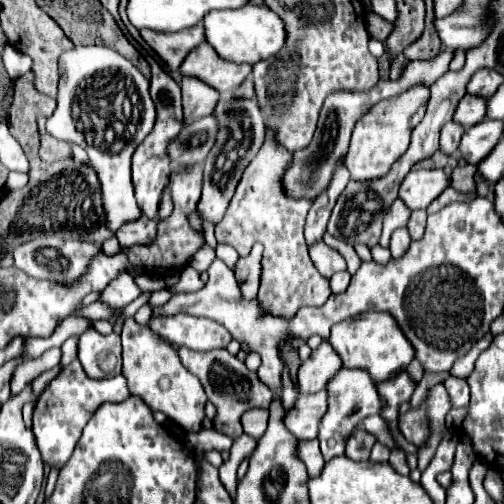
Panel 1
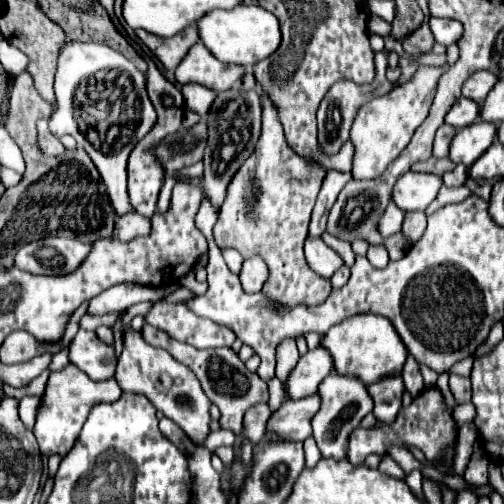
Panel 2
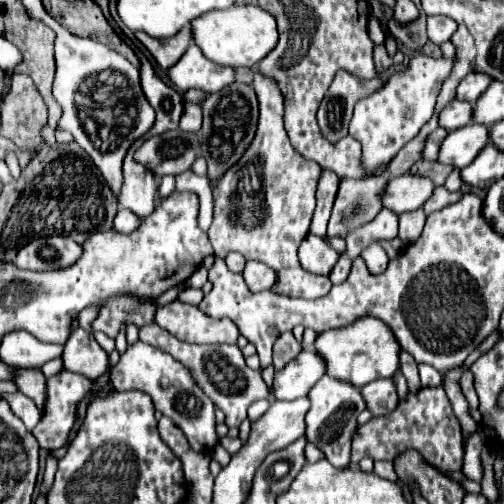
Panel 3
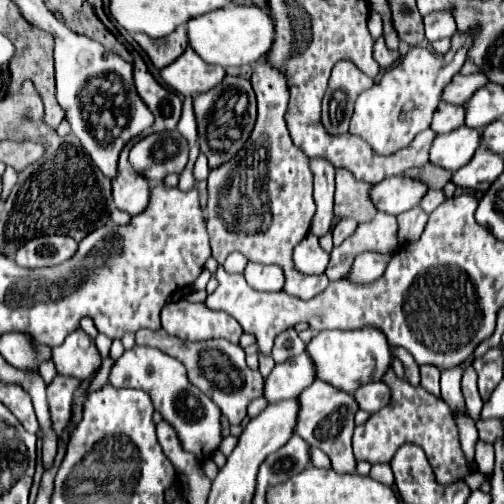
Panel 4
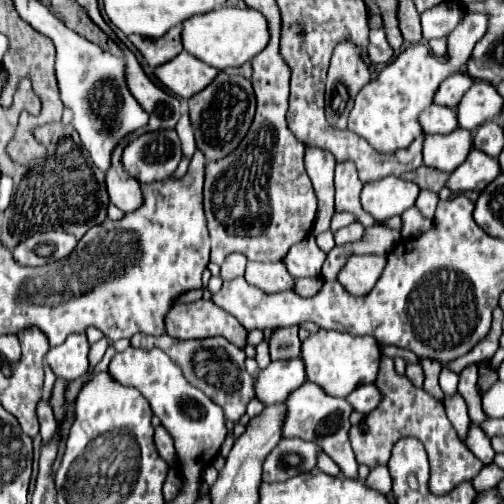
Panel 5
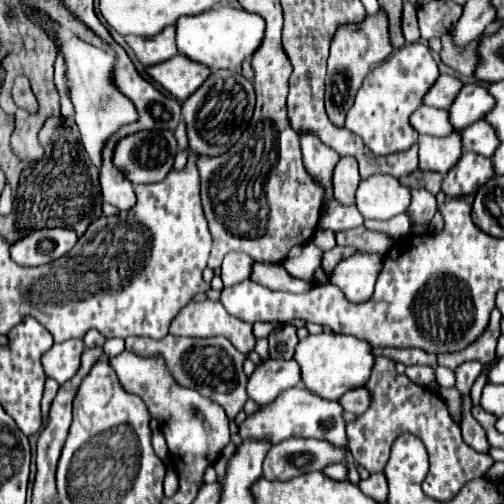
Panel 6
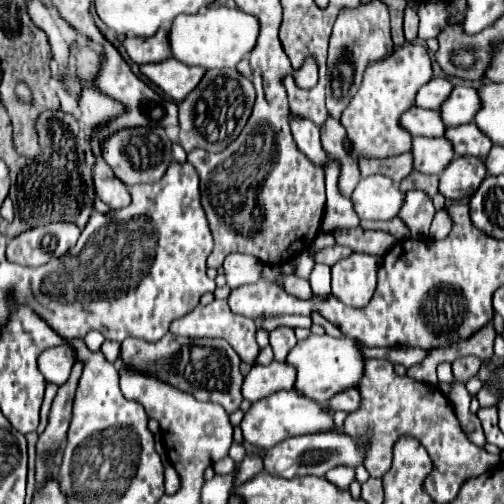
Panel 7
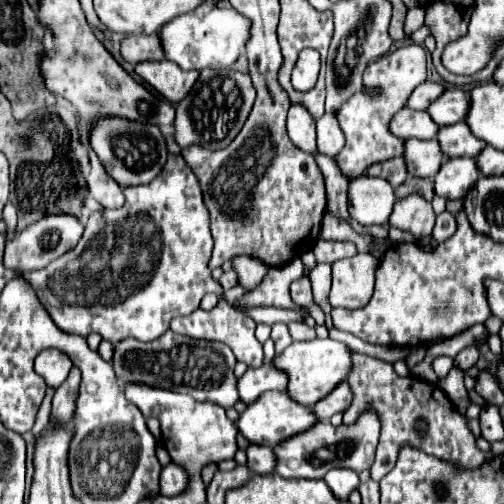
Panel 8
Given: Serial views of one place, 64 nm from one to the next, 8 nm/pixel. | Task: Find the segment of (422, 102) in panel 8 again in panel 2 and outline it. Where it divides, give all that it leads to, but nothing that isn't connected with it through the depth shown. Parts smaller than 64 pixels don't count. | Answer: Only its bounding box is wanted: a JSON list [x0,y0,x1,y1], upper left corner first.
[462,72,498,104]

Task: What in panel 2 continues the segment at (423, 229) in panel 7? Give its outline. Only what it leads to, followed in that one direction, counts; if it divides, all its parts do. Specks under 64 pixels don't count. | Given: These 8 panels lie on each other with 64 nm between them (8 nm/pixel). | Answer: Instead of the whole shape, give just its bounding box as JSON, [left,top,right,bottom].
[426,186,472,214]

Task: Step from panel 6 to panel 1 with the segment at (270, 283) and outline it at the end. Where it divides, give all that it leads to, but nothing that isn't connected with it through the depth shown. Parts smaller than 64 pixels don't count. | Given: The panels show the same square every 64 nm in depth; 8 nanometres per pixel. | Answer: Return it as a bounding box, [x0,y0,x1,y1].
[234,254,260,300]

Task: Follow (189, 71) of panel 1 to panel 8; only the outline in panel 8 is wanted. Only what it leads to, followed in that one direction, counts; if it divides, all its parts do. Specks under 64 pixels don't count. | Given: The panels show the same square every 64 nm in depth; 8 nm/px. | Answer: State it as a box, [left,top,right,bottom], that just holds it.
[136,60,198,104]

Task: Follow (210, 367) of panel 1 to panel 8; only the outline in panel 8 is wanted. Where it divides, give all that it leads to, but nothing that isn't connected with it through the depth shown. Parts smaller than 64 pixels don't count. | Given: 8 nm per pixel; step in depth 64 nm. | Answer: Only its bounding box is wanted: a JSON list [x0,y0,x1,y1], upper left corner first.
[112,330,240,408]

